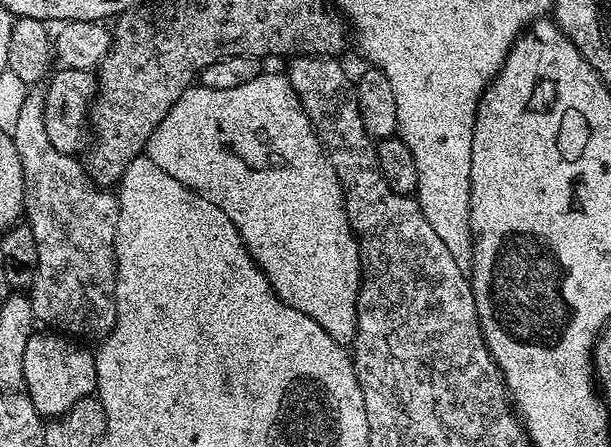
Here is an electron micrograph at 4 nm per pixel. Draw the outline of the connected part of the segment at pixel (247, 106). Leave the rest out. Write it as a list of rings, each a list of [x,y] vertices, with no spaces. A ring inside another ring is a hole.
[[[261,73],[253,77],[253,81],[247,82],[246,85],[237,85],[237,89],[209,89],[202,85],[188,87],[185,93],[181,93],[181,97],[177,97],[173,109],[165,113],[157,129],[153,129],[153,137],[149,137],[145,153],[151,158],[153,165],[165,169],[169,177],[181,181],[181,185],[185,185],[189,190],[213,201],[213,205],[217,205],[217,209],[221,209],[221,213],[225,213],[225,217],[229,217],[229,221],[237,225],[237,233],[241,233],[244,247],[255,258],[255,262],[263,268],[263,272],[271,282],[271,287],[281,301],[293,305],[293,309],[301,309],[305,317],[313,317],[313,321],[317,321],[317,325],[321,325],[321,329],[325,329],[325,333],[329,333],[333,341],[344,345],[354,344],[357,333],[357,297],[361,282],[359,243],[356,239],[343,239],[343,235],[339,235],[339,207],[343,204],[343,187],[339,183],[339,178],[329,170],[327,153],[315,135],[315,126],[303,111],[299,95],[288,81],[286,74]]]

